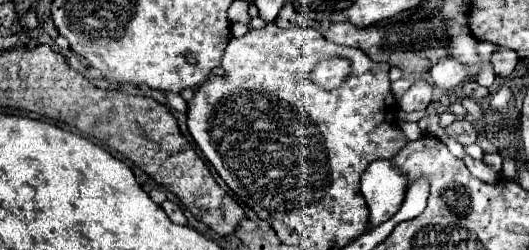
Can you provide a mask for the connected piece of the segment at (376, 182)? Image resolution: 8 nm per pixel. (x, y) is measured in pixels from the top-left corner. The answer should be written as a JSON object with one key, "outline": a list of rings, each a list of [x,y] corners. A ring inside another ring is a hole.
{"outline":[[[376,160],[366,168],[360,180],[360,190],[370,212],[368,230],[380,226],[398,212],[406,196],[406,186],[406,178],[402,178],[388,160]]]}

